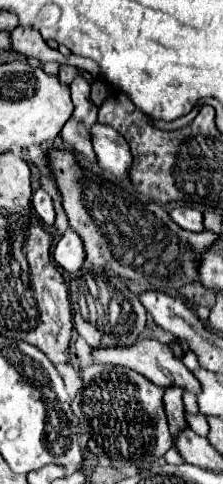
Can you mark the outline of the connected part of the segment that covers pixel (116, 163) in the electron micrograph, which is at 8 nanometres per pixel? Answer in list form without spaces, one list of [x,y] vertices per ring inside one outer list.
[[[97,122],[91,128],[91,144],[103,170],[127,178],[127,168],[131,166],[133,158],[127,142],[123,140],[123,136],[119,136],[119,132],[115,132],[111,126]]]

